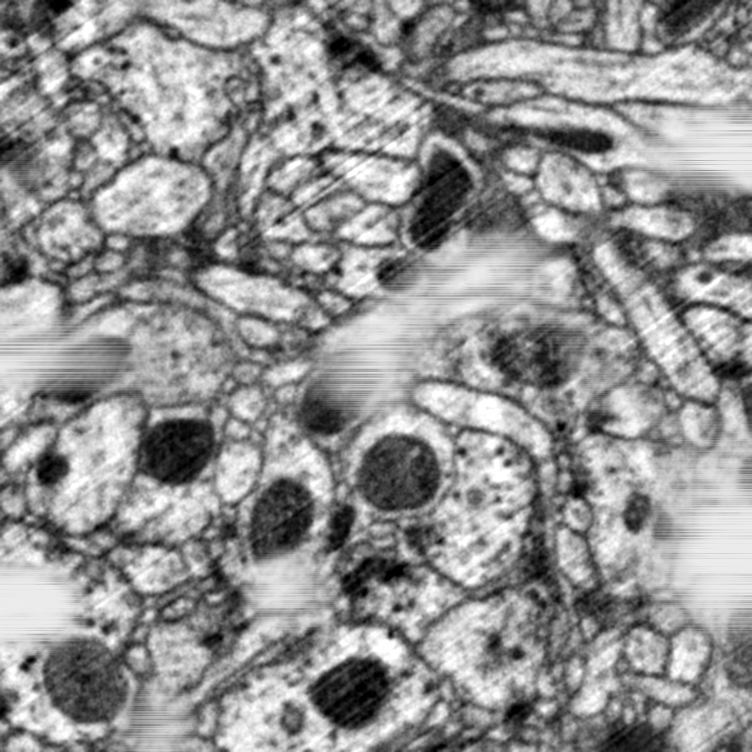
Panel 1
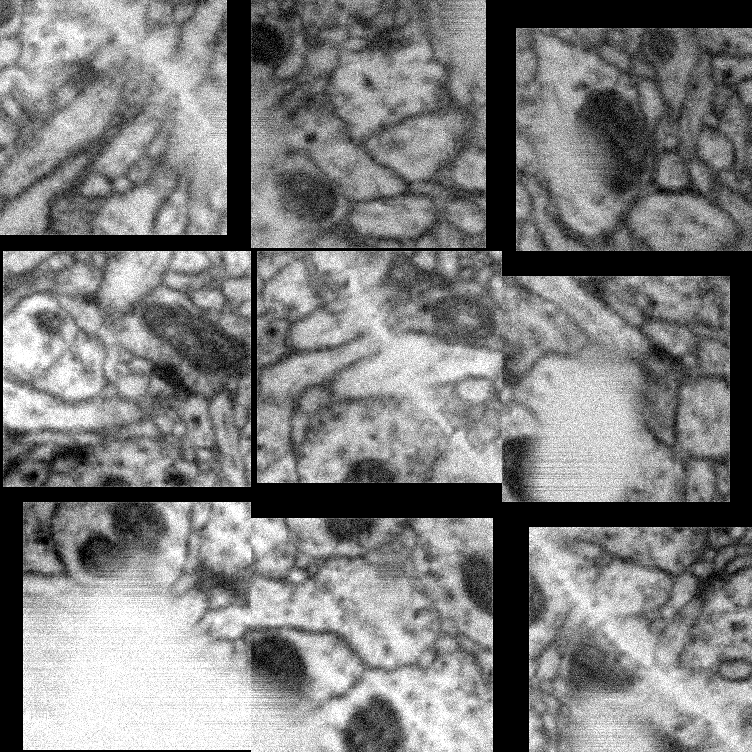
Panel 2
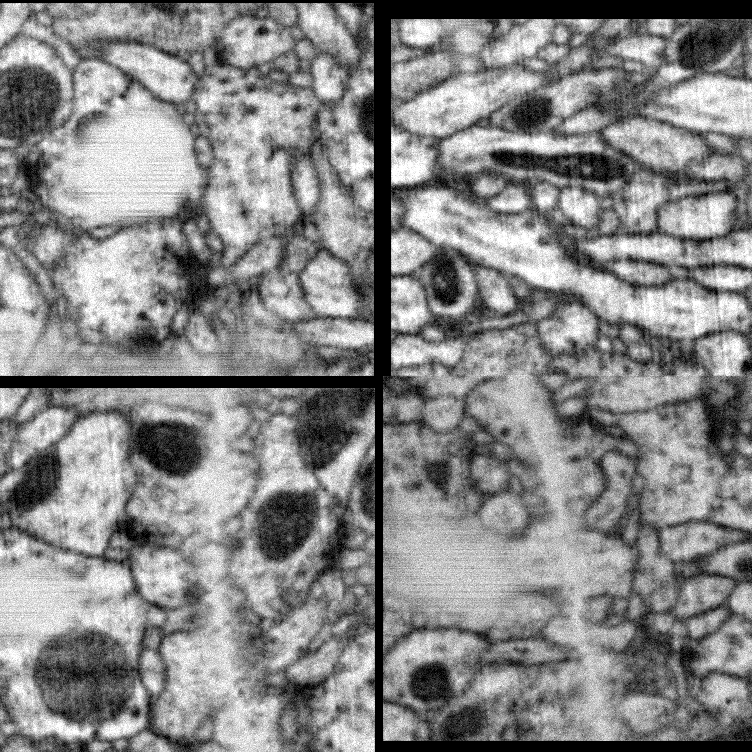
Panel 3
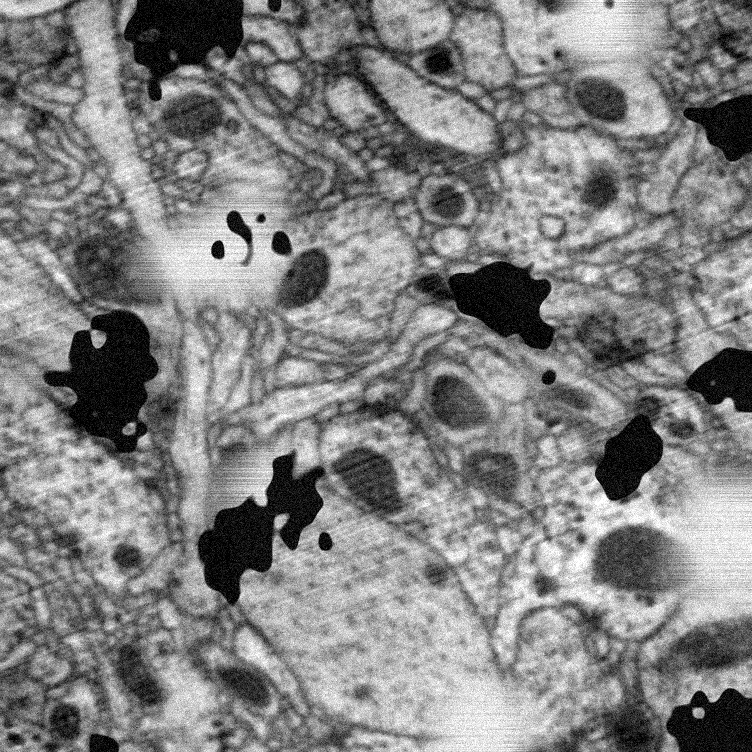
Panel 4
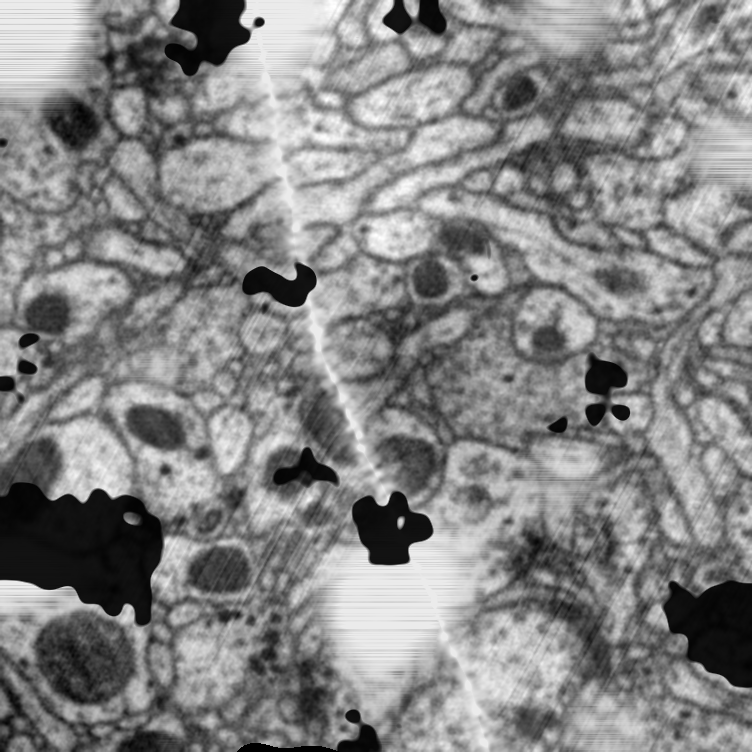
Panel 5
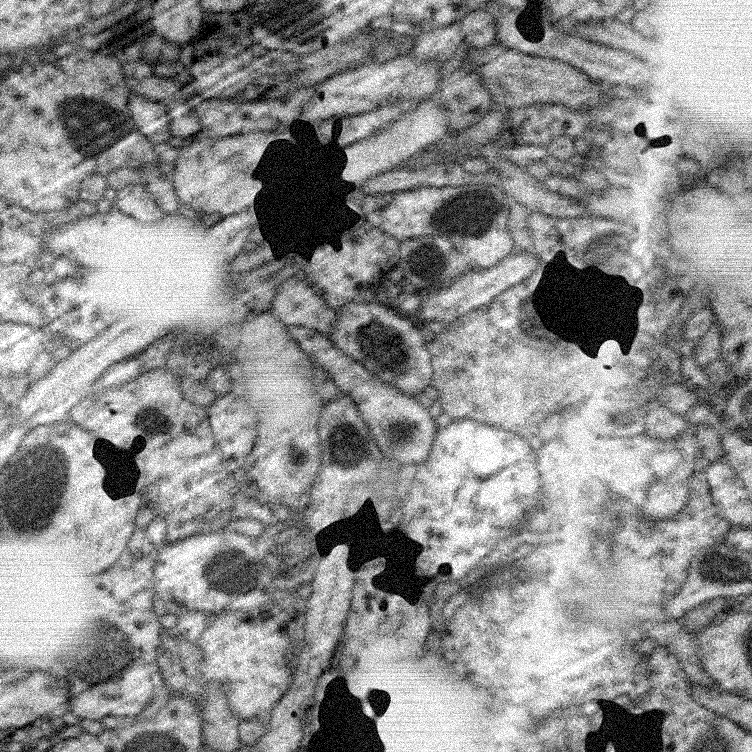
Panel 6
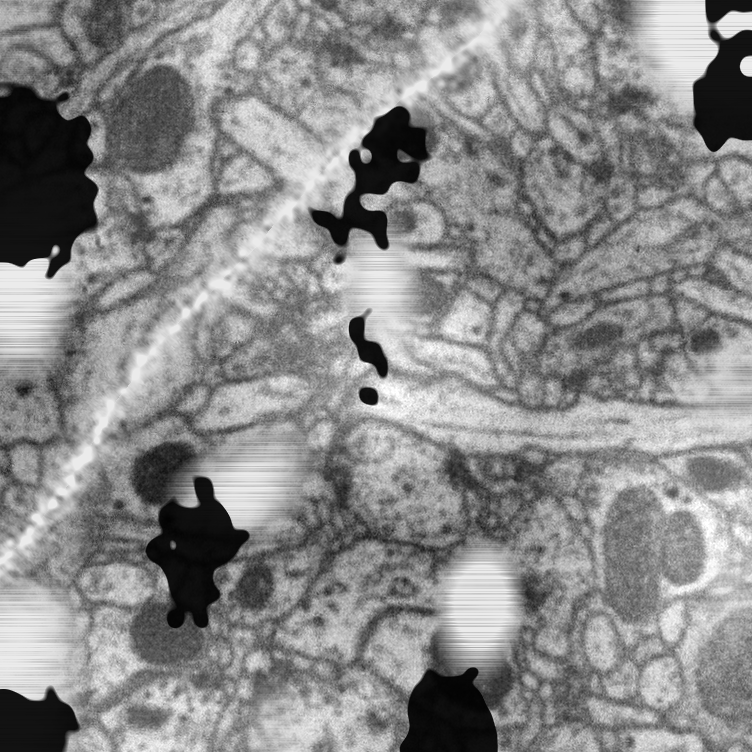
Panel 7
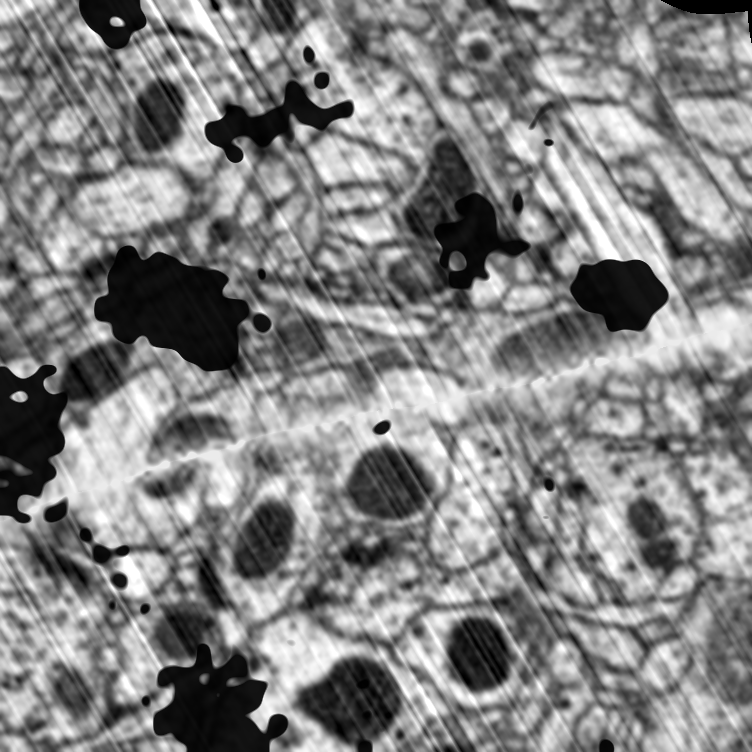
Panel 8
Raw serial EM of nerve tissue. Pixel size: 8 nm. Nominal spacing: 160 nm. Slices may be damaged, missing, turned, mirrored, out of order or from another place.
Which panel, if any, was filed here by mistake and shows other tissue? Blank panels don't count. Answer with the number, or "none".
4

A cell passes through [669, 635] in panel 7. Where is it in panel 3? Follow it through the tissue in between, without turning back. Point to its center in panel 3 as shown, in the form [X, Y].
[305, 183]

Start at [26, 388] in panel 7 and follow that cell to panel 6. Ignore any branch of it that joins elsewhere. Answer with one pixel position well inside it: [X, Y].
[11, 348]

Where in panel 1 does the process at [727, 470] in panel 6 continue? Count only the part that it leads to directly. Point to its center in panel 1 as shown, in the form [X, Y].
[697, 423]

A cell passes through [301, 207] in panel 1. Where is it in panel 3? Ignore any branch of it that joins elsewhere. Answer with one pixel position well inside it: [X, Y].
[744, 562]

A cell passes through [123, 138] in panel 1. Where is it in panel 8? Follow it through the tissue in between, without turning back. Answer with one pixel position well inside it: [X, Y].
[98, 97]

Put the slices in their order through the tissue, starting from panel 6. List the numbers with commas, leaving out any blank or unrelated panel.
6, 5, 3, 1, 8, 2, 7

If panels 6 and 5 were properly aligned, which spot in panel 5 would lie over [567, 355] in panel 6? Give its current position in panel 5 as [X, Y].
[567, 379]

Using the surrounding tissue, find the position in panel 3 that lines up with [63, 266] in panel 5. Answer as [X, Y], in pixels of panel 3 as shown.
[448, 634]

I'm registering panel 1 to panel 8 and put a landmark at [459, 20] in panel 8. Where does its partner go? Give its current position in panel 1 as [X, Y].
[449, 23]

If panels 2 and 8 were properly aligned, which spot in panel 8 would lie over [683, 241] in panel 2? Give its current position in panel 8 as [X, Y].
[83, 222]

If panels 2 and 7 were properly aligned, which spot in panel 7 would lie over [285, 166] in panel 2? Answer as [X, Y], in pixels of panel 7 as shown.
[430, 191]

